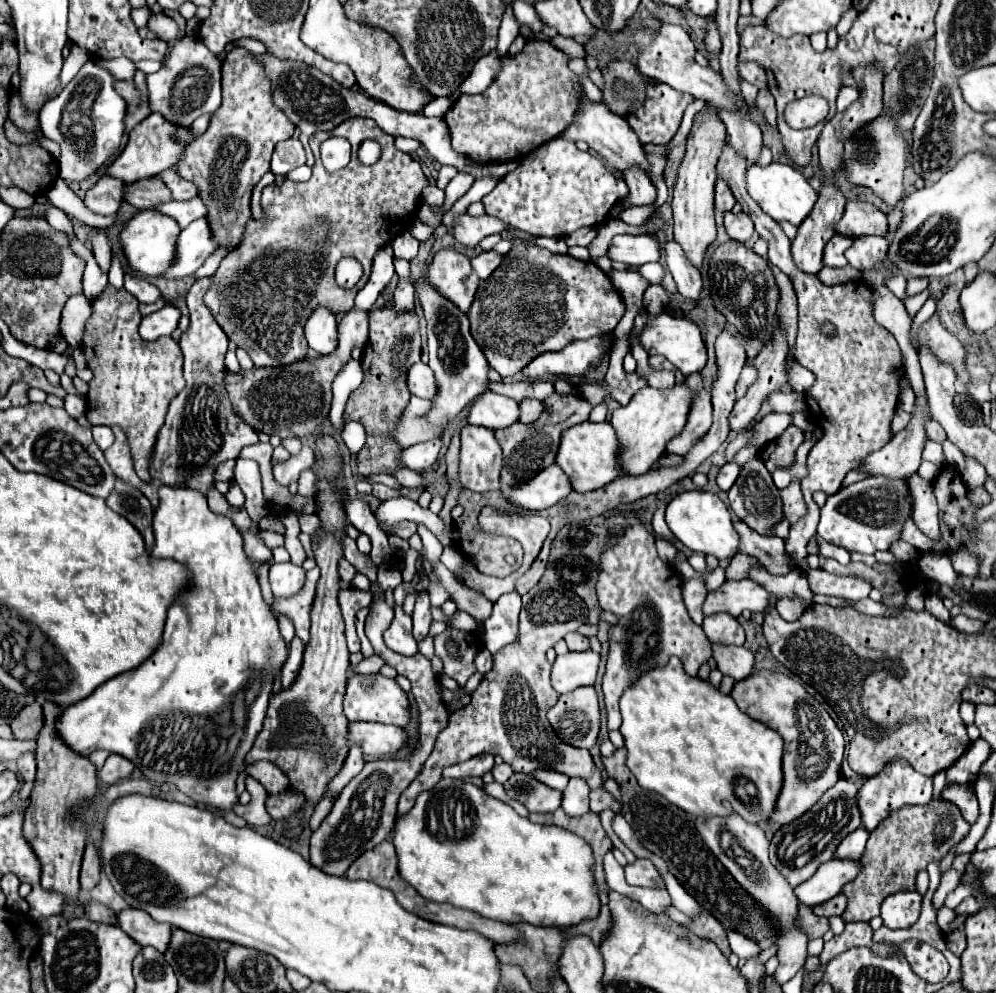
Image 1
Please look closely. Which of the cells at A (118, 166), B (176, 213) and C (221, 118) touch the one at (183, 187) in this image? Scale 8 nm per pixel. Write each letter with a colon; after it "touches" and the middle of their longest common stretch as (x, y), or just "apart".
A: touches (163, 171)
B: touches (184, 200)
C: touches (186, 179)

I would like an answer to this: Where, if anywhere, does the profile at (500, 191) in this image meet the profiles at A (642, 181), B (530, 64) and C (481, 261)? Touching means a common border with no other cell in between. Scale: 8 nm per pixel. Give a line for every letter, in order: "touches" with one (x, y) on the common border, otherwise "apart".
A: touches (626, 185)
B: touches (536, 148)
C: apart

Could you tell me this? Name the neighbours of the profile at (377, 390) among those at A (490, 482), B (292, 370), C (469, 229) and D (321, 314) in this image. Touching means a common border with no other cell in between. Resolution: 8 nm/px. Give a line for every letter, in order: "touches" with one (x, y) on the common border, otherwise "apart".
A: apart
B: touches (367, 328)
C: apart
D: apart

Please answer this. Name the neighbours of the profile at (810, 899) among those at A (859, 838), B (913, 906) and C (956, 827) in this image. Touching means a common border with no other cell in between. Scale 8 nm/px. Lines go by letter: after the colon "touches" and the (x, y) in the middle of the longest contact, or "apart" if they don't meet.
A: touches (845, 859)
B: apart
C: touches (853, 877)

